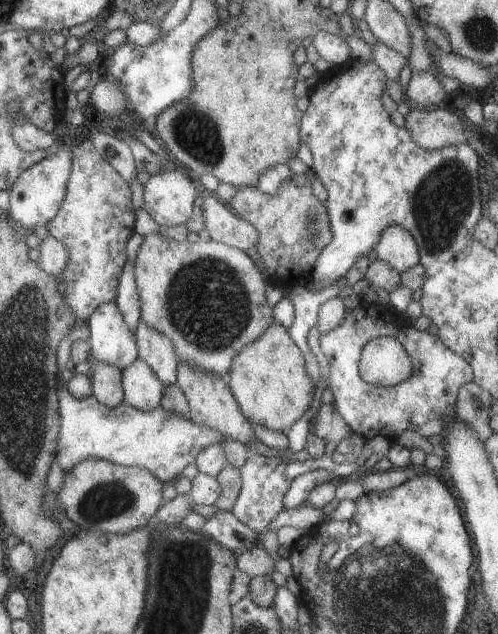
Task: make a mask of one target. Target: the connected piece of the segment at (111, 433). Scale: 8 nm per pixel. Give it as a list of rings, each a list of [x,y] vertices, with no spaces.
[[[68,384],[58,388],[58,404],[60,413],[60,432],[55,458],[63,474],[71,472],[77,464],[83,460],[104,459],[127,467],[138,467],[147,470],[159,481],[169,485],[182,476],[183,470],[191,463],[196,462],[199,452],[214,443],[225,443],[223,437],[217,430],[205,428],[194,424],[185,416],[175,415],[165,411],[160,405],[153,411],[141,411],[132,408],[128,403],[120,403],[117,407],[108,408],[91,395],[88,398],[75,398],[68,390]]]

